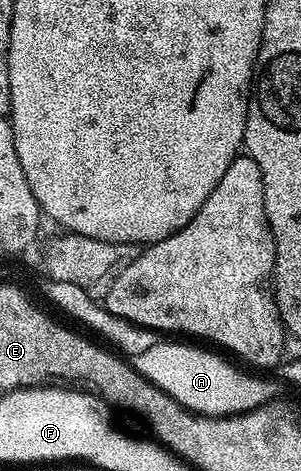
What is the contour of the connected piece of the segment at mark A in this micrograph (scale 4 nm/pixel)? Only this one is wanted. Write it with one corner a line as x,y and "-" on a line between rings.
159,340
149,350
133,357
132,365
187,410
207,417
229,417
254,410
279,397
280,386
274,379
246,374
222,357
188,344

